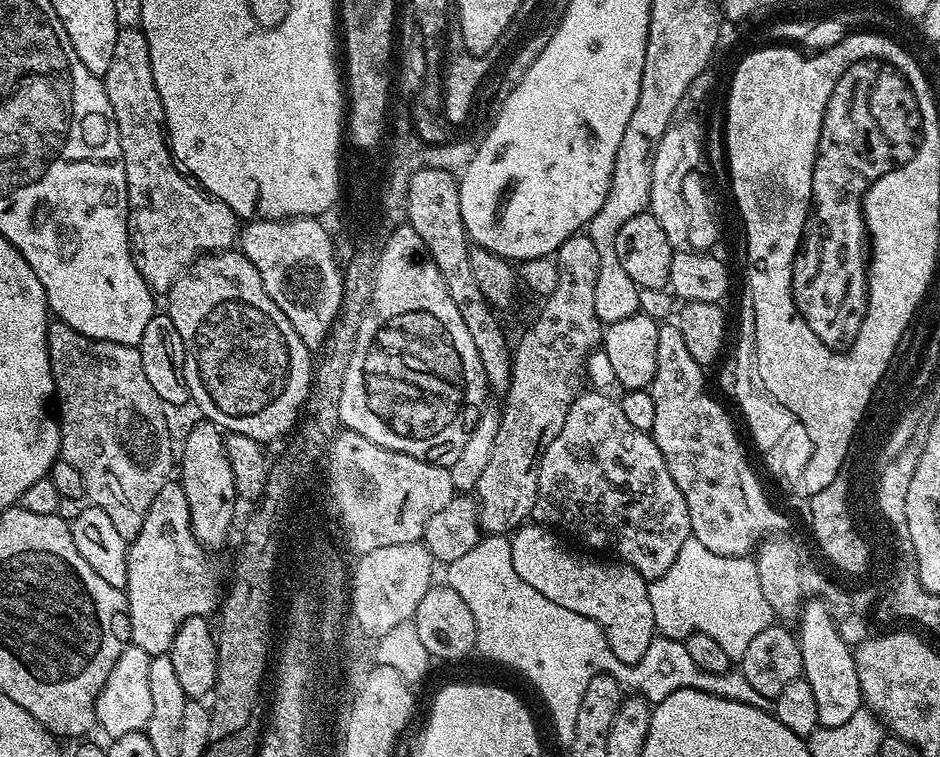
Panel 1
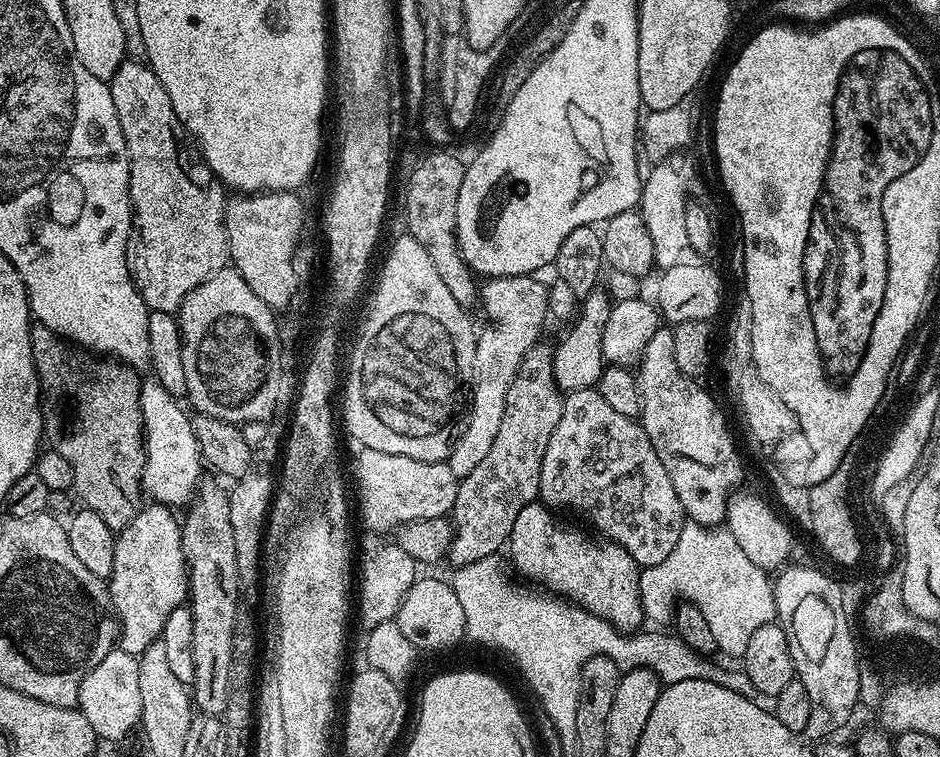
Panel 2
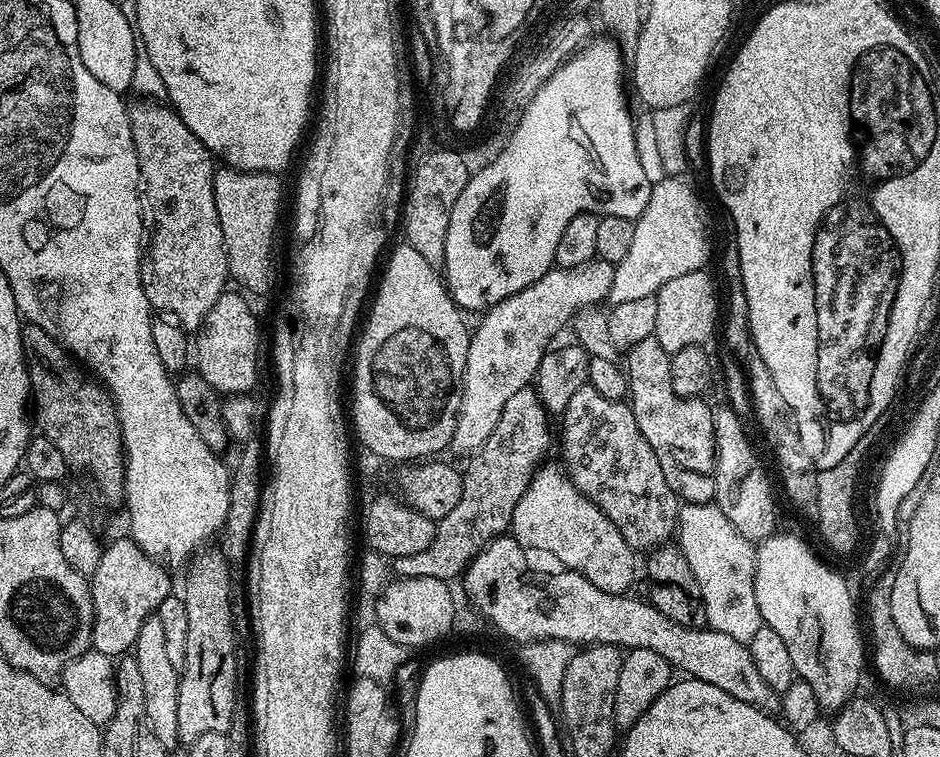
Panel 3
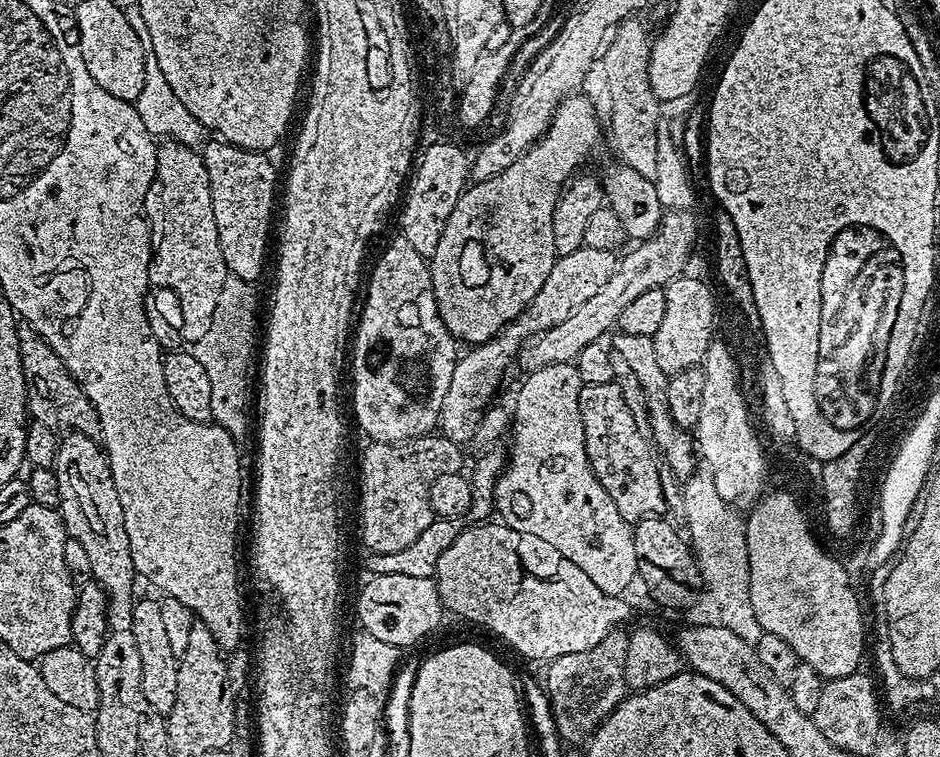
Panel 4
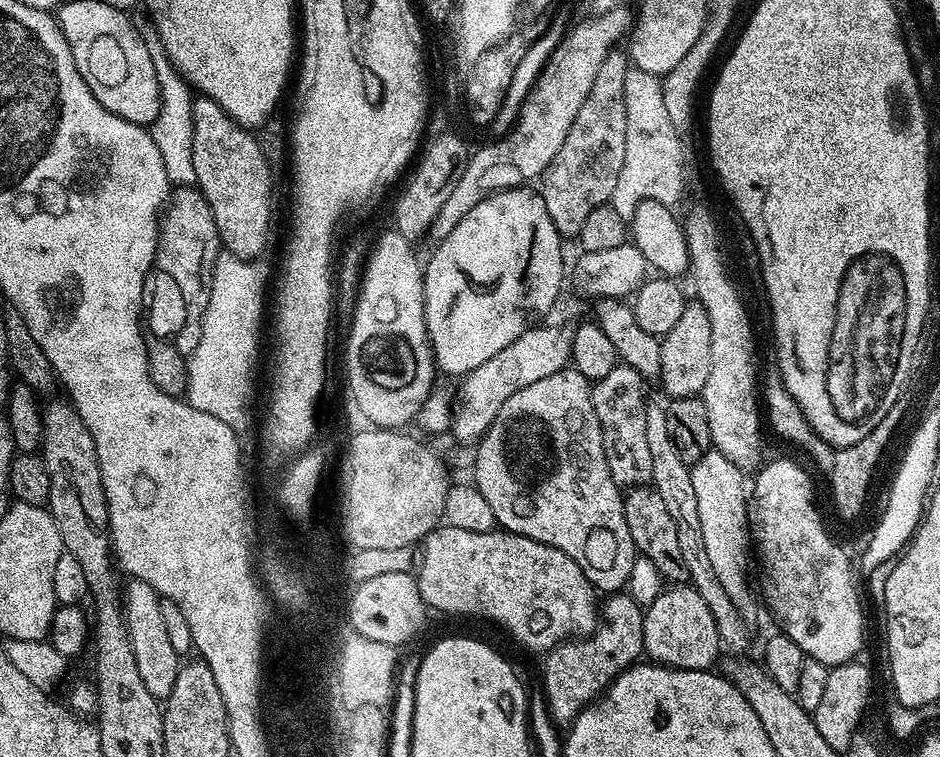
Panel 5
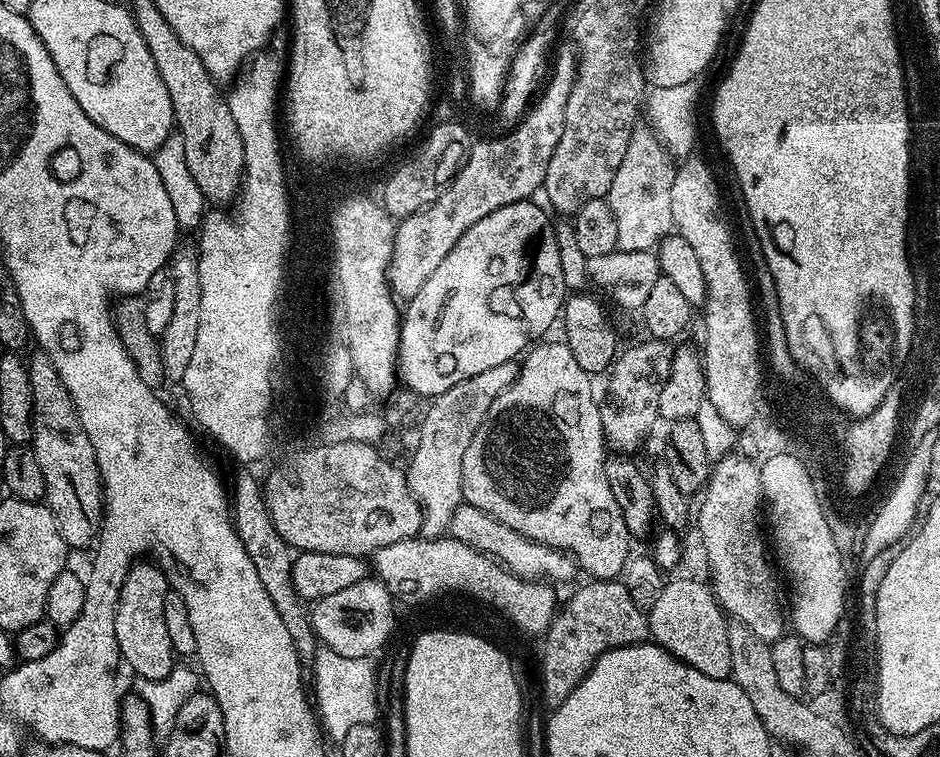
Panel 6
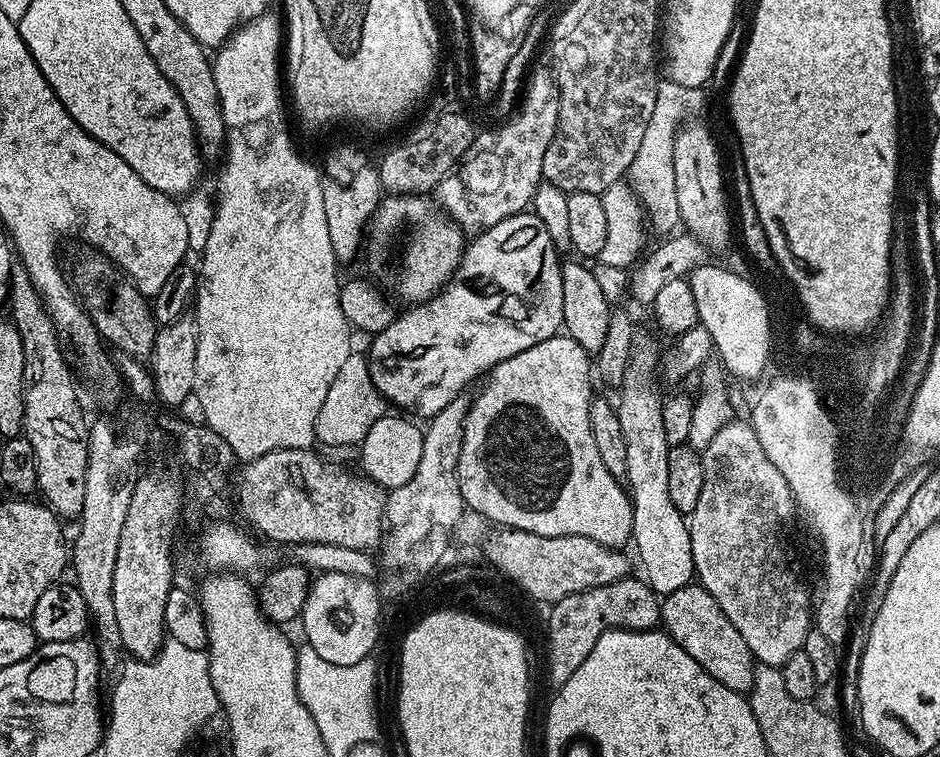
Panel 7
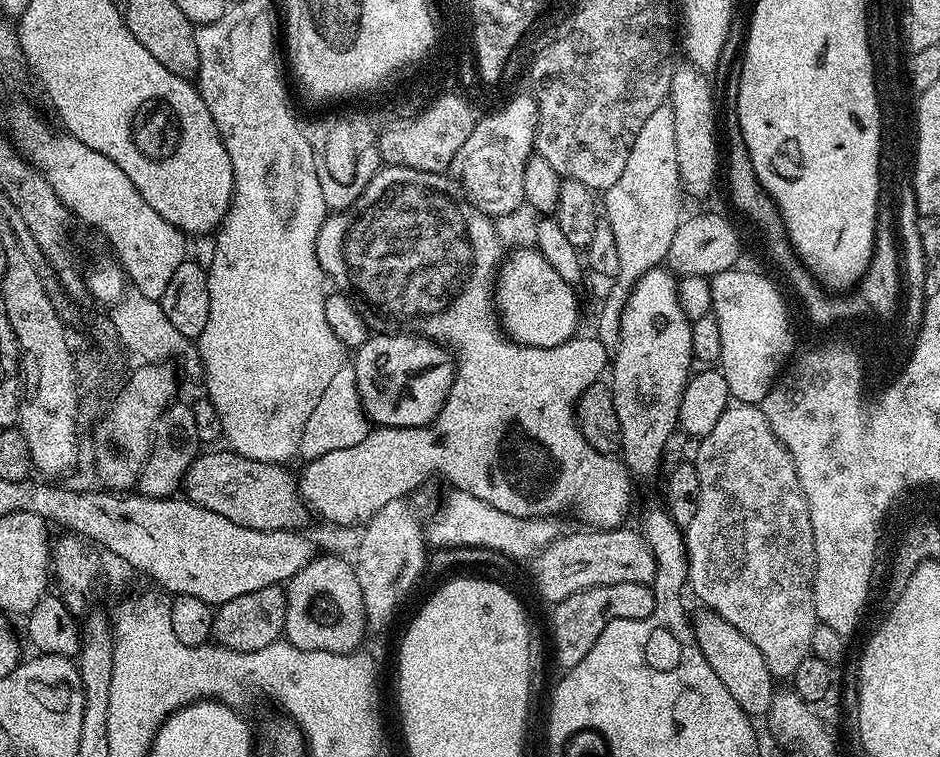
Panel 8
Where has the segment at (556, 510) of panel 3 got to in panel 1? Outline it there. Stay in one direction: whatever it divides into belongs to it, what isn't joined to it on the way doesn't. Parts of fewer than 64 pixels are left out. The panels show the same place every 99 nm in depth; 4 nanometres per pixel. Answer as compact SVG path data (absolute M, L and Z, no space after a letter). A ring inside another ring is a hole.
M535 522L525 523L511 533L512 565L518 573L518 578L534 586L534 590L538 590L538 594L543 594L545 598L550 598L550 602L558 602L558 606L566 606L566 610L574 610L574 614L582 614L598 622L617 660L627 664L638 662L642 654L646 654L653 636L657 635L654 610L648 597L649 581L644 580L642 574L638 574L638 570L634 570L634 566L629 564L623 562L607 564L604 560L591 560L588 556L568 552L567 546L559 538L561 539L553 529Z

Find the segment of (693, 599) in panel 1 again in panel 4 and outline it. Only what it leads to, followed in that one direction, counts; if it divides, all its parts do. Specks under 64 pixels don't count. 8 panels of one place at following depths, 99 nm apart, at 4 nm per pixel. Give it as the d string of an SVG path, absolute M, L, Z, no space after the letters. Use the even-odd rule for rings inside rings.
M697 470L683 481L683 508L684 516L688 519L687 535L692 551L696 553L696 563L704 575L707 591L712 591L713 598L720 603L719 623L734 630L738 638L756 645L764 630L755 618L753 603L750 602L750 562L747 561L745 517L737 509L722 502L712 473L707 470Z

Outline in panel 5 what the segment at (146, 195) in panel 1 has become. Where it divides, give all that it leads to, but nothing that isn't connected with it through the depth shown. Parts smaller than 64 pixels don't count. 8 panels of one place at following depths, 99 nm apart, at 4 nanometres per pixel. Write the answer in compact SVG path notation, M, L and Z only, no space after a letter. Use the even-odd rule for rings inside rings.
M180 186L171 193L170 199L160 218L160 241L156 247L155 267L161 273L170 274L174 282L178 282L178 290L186 302L186 322L182 330L178 330L174 337L176 349L185 358L192 355L198 346L198 338L202 338L202 318L206 314L206 306L210 302L210 286L212 285L212 271L222 251L218 226L214 222L212 207L206 202L200 189L195 186Z

